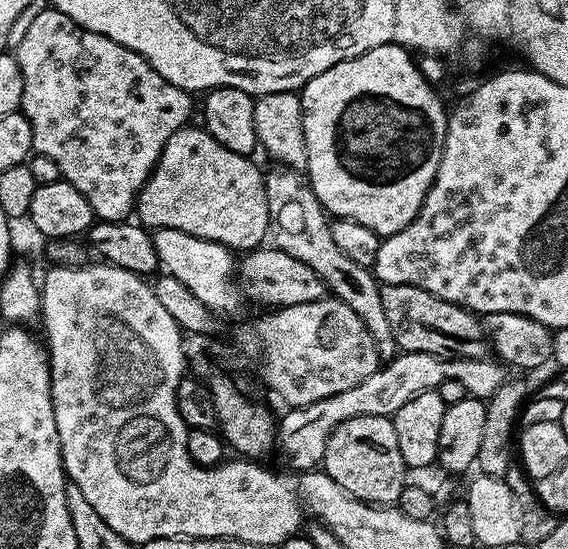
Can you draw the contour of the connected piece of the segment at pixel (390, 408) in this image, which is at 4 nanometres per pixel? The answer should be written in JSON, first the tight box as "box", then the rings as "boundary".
{"box":[278,352,506,472],"boundary":[[[400,352],[390,362],[383,363],[373,374],[366,376],[362,384],[349,386],[346,392],[326,396],[326,400],[318,400],[309,406],[297,406],[285,409],[278,422],[278,450],[279,453],[288,454],[288,462],[293,471],[303,472],[305,470],[315,470],[323,463],[326,452],[326,440],[334,432],[334,428],[339,422],[350,420],[354,416],[382,416],[391,418],[402,408],[402,404],[407,404],[409,400],[414,400],[414,396],[422,396],[422,392],[427,390],[439,390],[442,380],[458,380],[462,383],[462,388],[466,388],[469,396],[487,400],[492,397],[494,391],[506,381],[504,374],[505,367],[499,361],[492,362],[491,357],[487,358],[443,358],[434,356],[430,352]]]}

